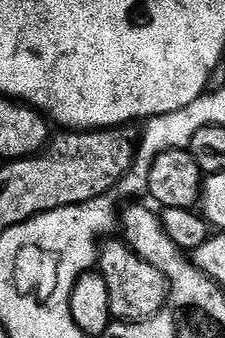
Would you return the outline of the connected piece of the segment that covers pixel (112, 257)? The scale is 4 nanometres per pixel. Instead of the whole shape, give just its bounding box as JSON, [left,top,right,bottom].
[96,238,167,322]

